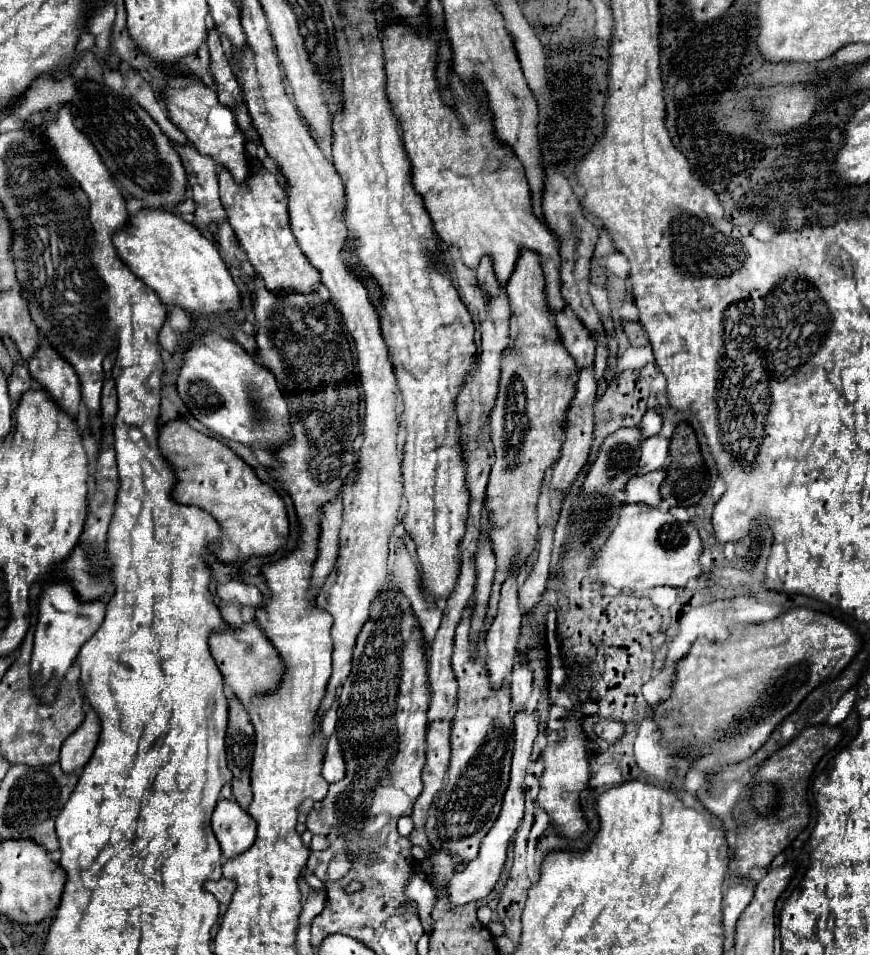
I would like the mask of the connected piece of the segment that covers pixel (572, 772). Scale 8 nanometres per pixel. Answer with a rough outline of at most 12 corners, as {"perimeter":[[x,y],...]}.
{"perimeter":[[581,721],[547,735],[539,805],[567,839],[585,833],[591,751]]}

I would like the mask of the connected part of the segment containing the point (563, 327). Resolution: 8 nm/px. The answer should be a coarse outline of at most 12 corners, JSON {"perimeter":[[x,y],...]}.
{"perimeter":[[567,309],[555,315],[563,345],[589,367],[595,357],[595,339],[579,317]]}

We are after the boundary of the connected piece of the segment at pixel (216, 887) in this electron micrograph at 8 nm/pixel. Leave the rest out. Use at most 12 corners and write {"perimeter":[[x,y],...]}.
{"perimeter":[[205,881],[221,905],[227,905],[235,893],[235,881]]}

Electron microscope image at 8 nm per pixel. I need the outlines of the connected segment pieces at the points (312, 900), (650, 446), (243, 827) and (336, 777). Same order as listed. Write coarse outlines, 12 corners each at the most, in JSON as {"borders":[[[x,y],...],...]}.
{"borders":[[[313,891],[303,903],[299,927],[325,907],[325,893]],[[647,437],[641,443],[637,475],[665,467],[669,439]],[[219,799],[213,831],[227,859],[255,841],[255,819]],[[337,735],[327,741],[323,777],[337,783],[345,777],[345,759]]]}

